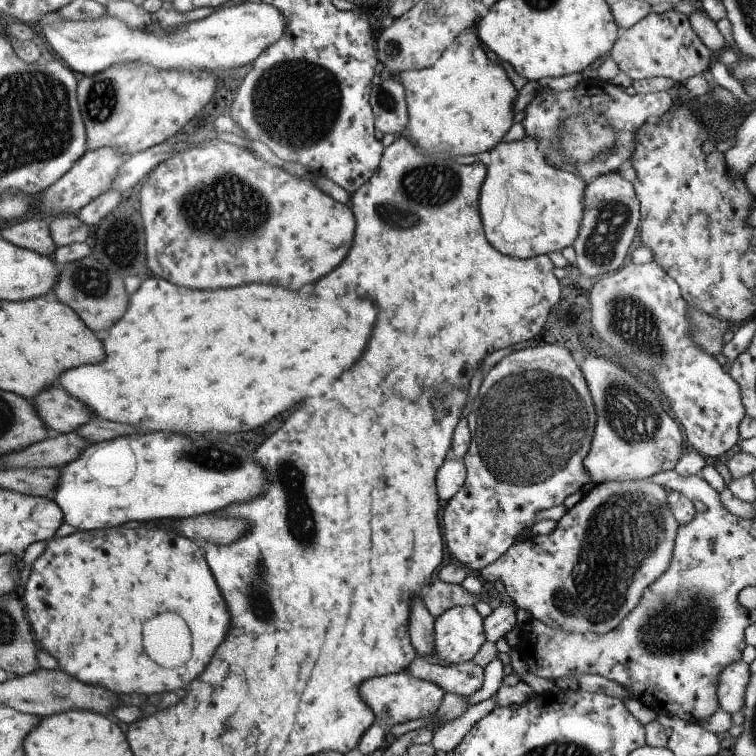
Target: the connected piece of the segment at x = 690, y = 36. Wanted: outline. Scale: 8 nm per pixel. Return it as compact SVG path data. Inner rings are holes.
M674 9L664 13L650 12L624 30L611 48L610 56L619 70L633 81L668 77L676 84L682 84L696 74L703 74L715 60L715 55L694 32L689 16Z

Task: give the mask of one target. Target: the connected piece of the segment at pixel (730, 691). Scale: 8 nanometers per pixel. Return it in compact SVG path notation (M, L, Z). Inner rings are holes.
M742 659L727 664L719 674L717 682L719 708L731 715L741 710L744 706L748 683L749 664Z

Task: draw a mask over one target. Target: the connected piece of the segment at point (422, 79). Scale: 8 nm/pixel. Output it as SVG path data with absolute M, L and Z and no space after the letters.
M466 30L459 34L440 55L438 62L428 69L405 70L399 74L405 88L409 121L410 140L424 148L424 152L448 152L454 156L480 154L491 151L514 124L514 103L519 90L512 86L501 64L488 59L485 46L476 31Z

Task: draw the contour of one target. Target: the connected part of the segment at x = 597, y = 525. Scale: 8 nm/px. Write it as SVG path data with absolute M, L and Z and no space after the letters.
M648 479L594 485L576 506L566 511L550 534L514 543L498 560L479 571L479 578L486 588L493 587L496 580L503 582L517 609L524 608L546 626L605 635L636 608L644 591L671 565L680 524L671 509L668 491Z

